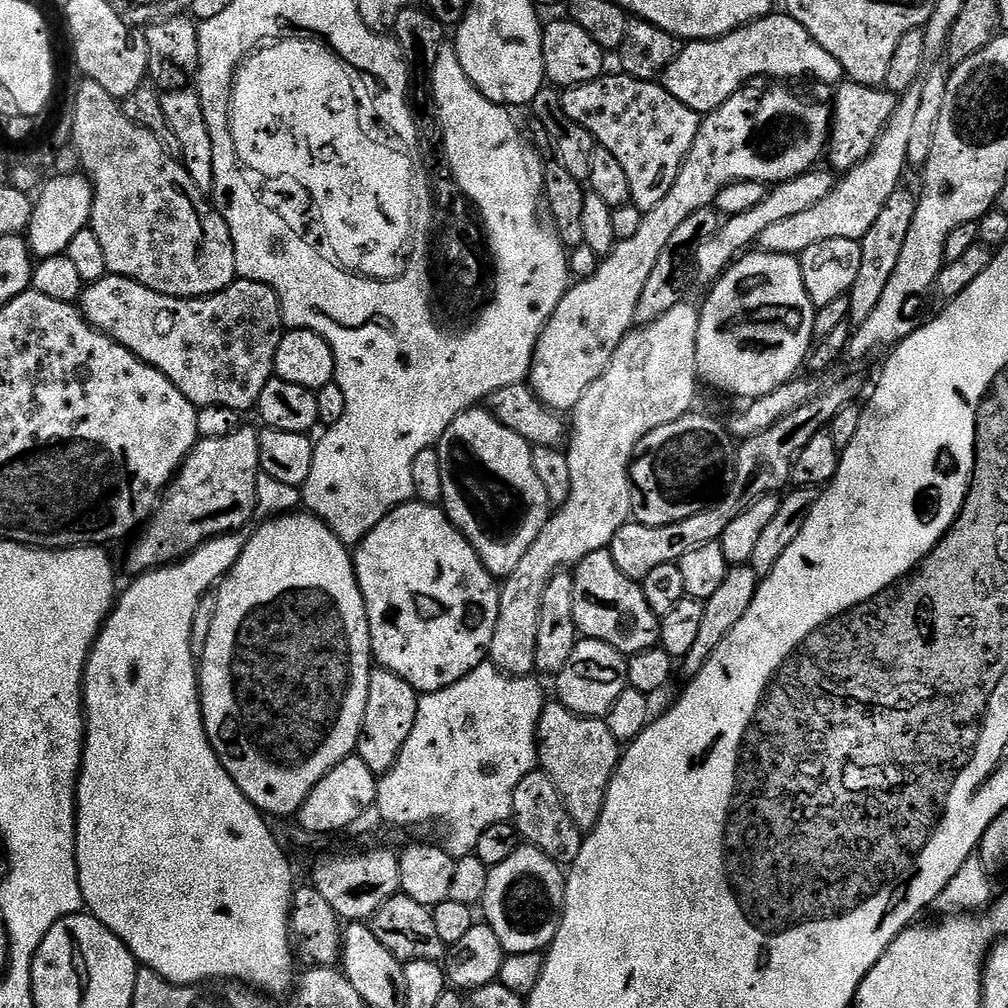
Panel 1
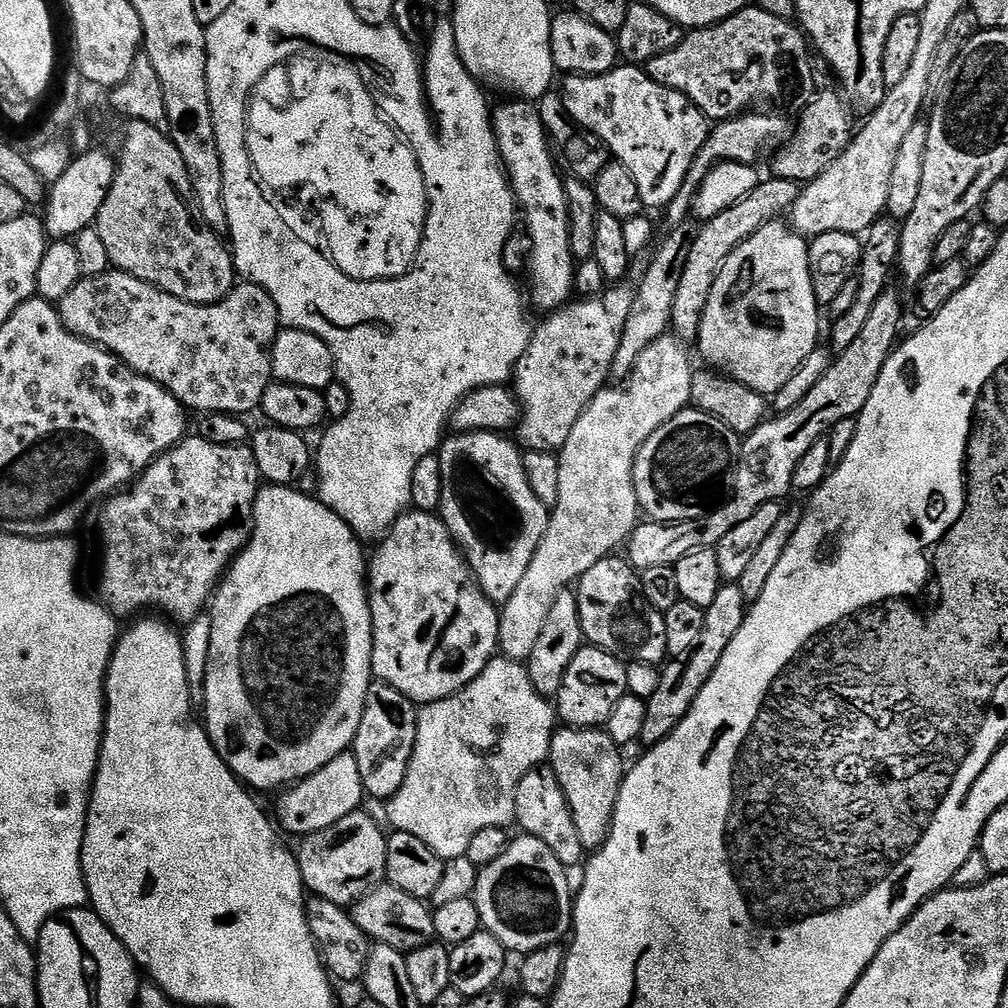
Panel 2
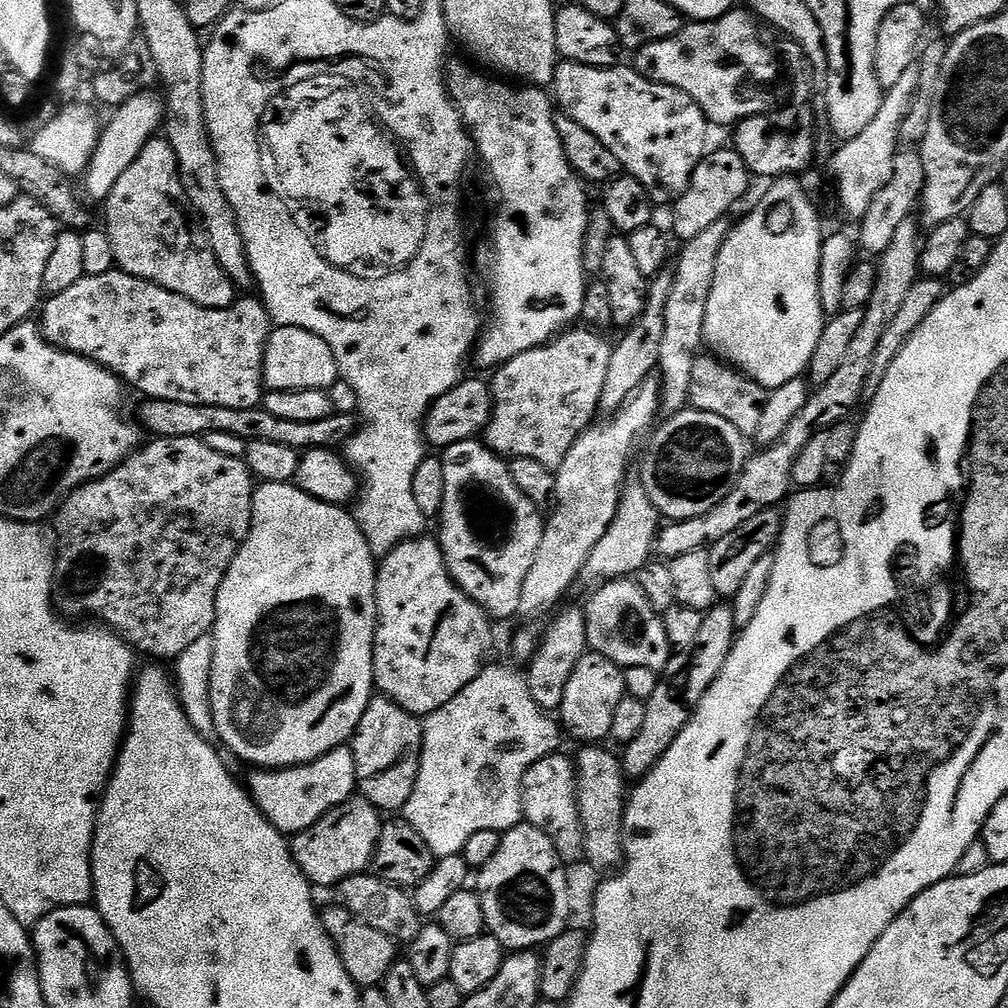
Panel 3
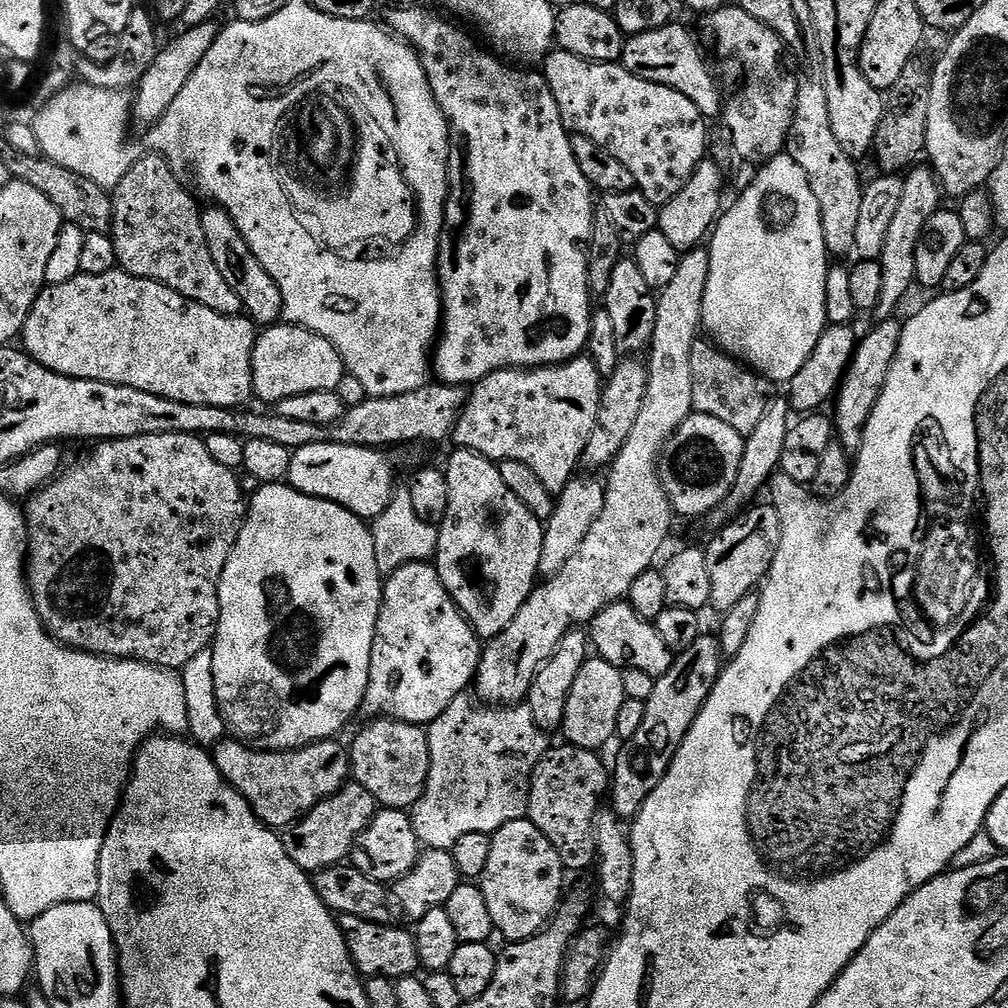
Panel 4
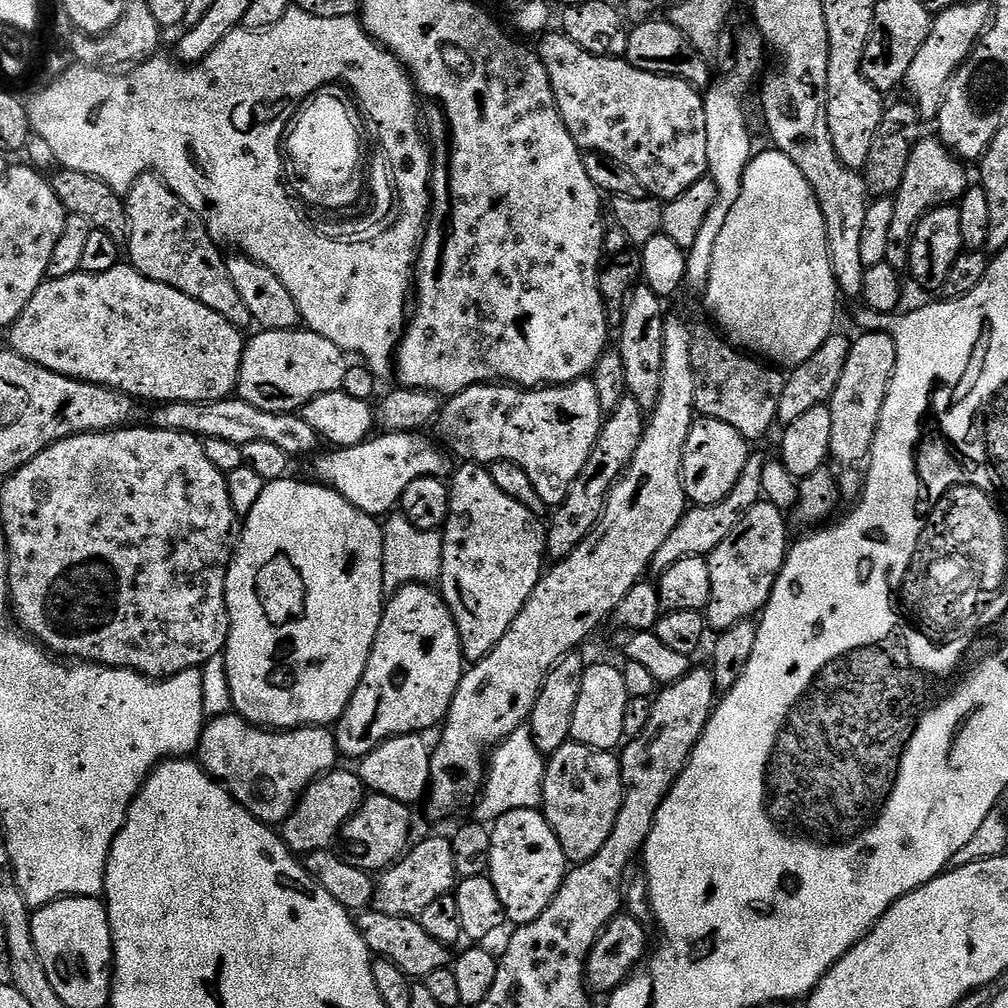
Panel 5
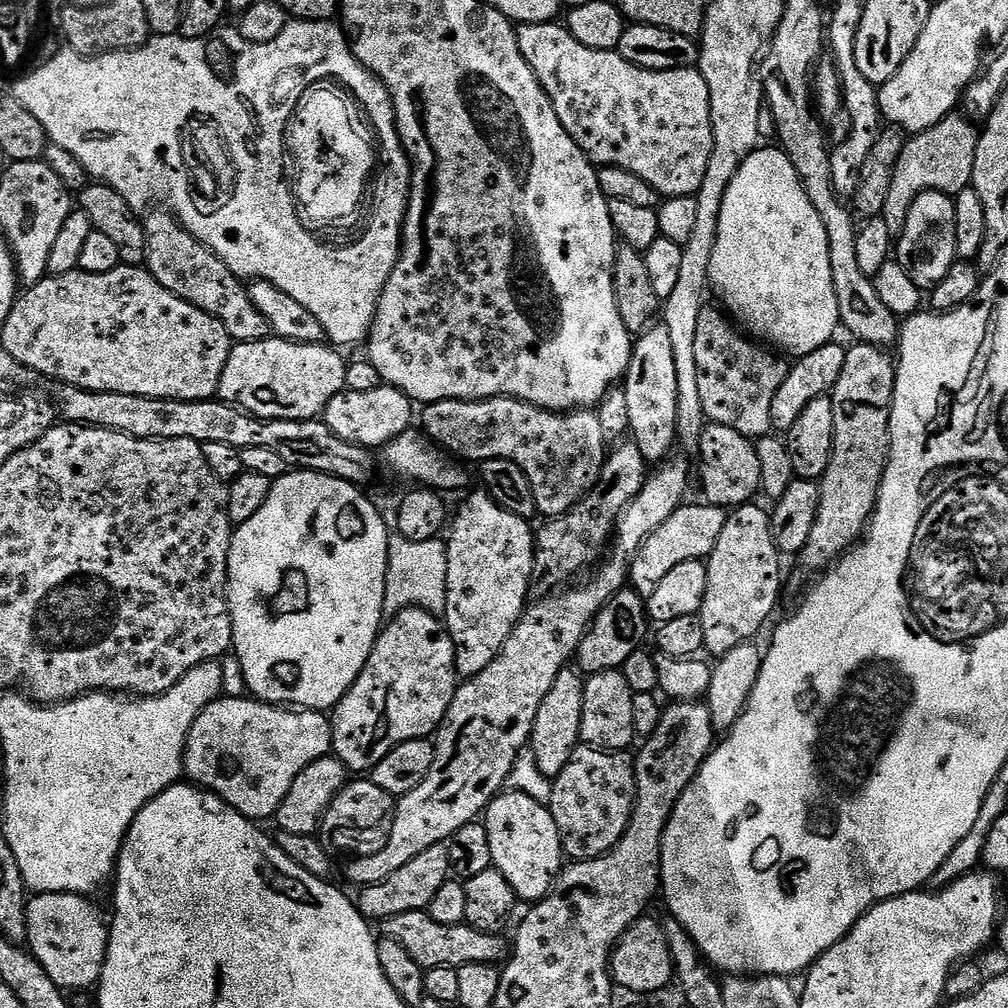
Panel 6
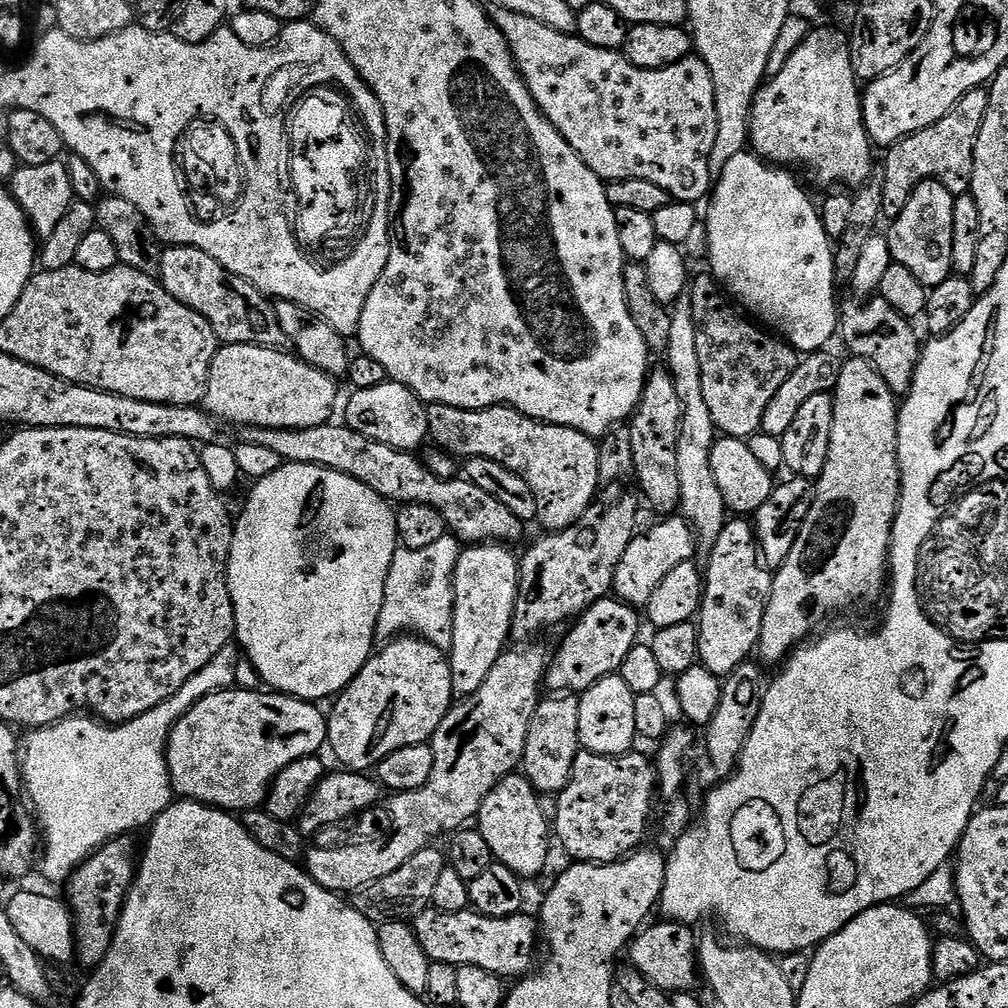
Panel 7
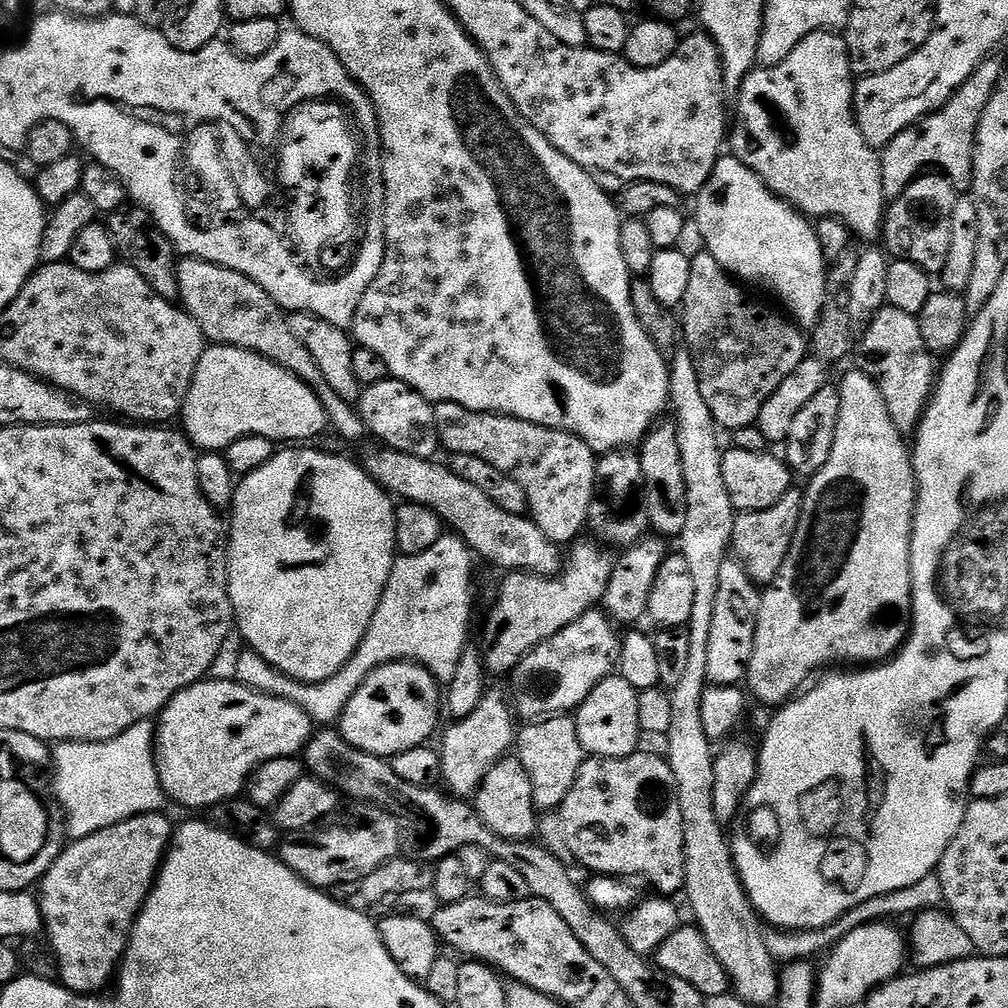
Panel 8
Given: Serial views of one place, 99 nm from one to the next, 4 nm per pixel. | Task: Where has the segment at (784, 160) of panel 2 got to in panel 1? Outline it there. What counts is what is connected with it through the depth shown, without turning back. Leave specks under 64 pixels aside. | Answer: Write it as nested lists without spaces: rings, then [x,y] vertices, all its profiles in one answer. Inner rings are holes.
[[[851,82],[841,83],[838,91],[844,96],[836,96],[833,100],[830,100],[832,123],[830,125],[830,141],[826,149],[826,160],[827,163],[833,164],[831,167],[837,173],[843,174],[849,172],[854,166],[858,166],[858,162],[862,162],[870,155],[872,147],[876,145],[884,129],[888,127],[890,118],[896,109],[897,97],[880,86],[867,88],[864,84],[853,84]]]

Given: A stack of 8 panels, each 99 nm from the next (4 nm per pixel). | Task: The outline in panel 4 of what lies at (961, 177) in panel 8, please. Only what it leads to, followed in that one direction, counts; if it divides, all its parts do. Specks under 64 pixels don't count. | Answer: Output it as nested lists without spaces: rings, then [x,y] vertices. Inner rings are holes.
[[[916,166],[903,177],[902,199],[898,206],[898,214],[890,222],[890,231],[886,234],[886,243],[882,245],[880,265],[882,266],[882,298],[876,307],[875,315],[888,318],[904,300],[904,295],[916,284],[915,255],[918,251],[918,238],[922,238],[922,230],[926,230],[926,222],[941,211],[942,189],[940,179],[928,166]]]

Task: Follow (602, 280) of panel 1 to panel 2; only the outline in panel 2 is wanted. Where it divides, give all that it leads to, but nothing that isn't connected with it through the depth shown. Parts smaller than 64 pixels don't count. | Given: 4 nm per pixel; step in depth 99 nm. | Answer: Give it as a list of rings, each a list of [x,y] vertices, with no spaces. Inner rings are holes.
[[[749,110],[741,115],[732,117],[731,120],[721,120],[709,131],[706,142],[690,168],[690,174],[686,174],[686,182],[682,182],[682,190],[668,203],[666,215],[672,222],[684,222],[689,219],[692,210],[692,199],[698,190],[698,186],[706,178],[710,169],[722,162],[740,162],[742,164],[755,165],[756,159],[763,154],[767,148],[775,149],[777,145],[788,139],[790,135],[790,124],[783,120],[776,112],[756,112]],[[608,286],[601,296],[580,298],[575,301],[577,304],[569,302],[545,315],[540,325],[535,325],[532,341],[514,369],[514,393],[520,402],[520,423],[514,429],[514,436],[527,451],[559,453],[586,406],[590,406],[592,399],[609,383],[614,354],[618,342],[622,342],[622,330],[630,314],[633,293],[631,287],[620,287],[624,286]]]

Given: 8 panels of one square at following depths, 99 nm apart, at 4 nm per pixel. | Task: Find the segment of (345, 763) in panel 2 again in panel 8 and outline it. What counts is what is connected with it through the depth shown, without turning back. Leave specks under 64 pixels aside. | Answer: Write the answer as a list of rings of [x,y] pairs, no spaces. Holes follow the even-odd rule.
[[[205,678],[199,680],[197,684],[191,684],[186,690],[182,690],[168,705],[160,712],[156,725],[156,769],[158,770],[158,778],[162,782],[162,790],[165,797],[169,801],[172,800],[176,804],[181,804],[184,808],[205,808],[211,810],[218,804],[226,804],[230,800],[235,800],[247,789],[248,777],[252,771],[258,766],[262,766],[266,762],[270,762],[274,758],[282,758],[283,756],[299,757],[303,753],[308,741],[314,735],[314,722],[307,716],[302,709],[294,706],[294,702],[283,700],[277,696],[267,696],[265,692],[255,692],[253,688],[247,688],[245,684],[236,680],[214,680]]]

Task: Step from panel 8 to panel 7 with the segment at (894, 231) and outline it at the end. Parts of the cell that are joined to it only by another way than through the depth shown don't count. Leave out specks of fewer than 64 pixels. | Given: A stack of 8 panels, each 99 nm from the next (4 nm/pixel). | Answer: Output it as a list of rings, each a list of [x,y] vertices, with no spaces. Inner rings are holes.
[[[924,180],[910,194],[906,206],[902,206],[902,214],[898,214],[891,221],[892,224],[886,229],[888,245],[893,261],[906,270],[911,270],[914,278],[922,282],[922,286],[929,290],[937,288],[942,282],[946,282],[948,277],[953,275],[952,270],[952,247],[954,246],[954,202],[956,196],[953,189],[948,188],[938,180]]]

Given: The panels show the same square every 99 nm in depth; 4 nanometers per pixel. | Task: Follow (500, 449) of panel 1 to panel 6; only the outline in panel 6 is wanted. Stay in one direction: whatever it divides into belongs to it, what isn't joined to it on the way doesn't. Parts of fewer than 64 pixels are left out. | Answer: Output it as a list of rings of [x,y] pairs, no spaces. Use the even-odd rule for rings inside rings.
[[[477,490],[473,496],[466,497],[464,505],[457,512],[455,509],[454,523],[446,536],[448,589],[442,620],[456,647],[457,677],[471,678],[482,674],[482,670],[486,670],[486,666],[490,666],[490,662],[498,658],[502,646],[506,646],[506,638],[510,638],[510,634],[520,623],[526,611],[532,591],[532,571],[536,561],[536,537],[532,526],[518,514],[503,508],[483,490]]]

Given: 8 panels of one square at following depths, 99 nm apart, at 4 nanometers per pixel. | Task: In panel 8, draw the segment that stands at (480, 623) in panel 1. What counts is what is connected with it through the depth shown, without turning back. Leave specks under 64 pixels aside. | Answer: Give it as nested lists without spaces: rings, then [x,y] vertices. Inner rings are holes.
[[[411,662],[383,664],[368,675],[366,682],[358,686],[354,698],[346,702],[338,731],[350,746],[366,754],[391,758],[402,754],[402,750],[425,747],[431,741],[428,739],[437,735],[440,712],[442,716],[441,685],[422,665]]]

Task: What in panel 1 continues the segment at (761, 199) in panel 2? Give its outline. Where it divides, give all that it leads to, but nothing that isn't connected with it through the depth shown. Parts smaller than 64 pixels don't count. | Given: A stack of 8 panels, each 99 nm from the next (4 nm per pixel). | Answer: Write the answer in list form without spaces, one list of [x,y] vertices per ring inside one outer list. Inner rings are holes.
[[[813,170],[793,180],[775,185],[769,191],[767,198],[762,202],[758,202],[758,206],[746,210],[746,214],[727,217],[714,234],[714,238],[704,240],[702,246],[699,247],[696,255],[695,283],[708,286],[719,280],[741,253],[751,249],[759,241],[761,234],[769,226],[775,226],[786,218],[794,218],[794,214],[803,214],[805,210],[818,206],[818,202],[822,202],[822,198],[826,198],[828,194],[836,189],[837,181],[837,177],[831,171],[828,171],[829,173],[820,171]]]

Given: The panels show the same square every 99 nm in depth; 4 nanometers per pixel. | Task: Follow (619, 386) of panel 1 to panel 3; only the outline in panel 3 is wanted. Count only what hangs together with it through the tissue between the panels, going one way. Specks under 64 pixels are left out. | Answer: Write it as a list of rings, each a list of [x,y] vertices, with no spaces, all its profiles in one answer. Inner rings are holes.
[[[650,378],[616,415],[593,423],[574,446],[570,446],[566,462],[555,469],[556,503],[550,512],[552,517],[549,515],[544,525],[534,566],[530,566],[530,574],[526,574],[526,582],[522,585],[521,617],[551,613],[567,594],[568,587],[581,579],[594,546],[602,542],[602,534],[606,534],[620,505],[620,494],[626,483],[624,475],[628,472],[628,459],[632,456],[636,435],[647,433],[653,427],[652,419],[661,408],[659,379]]]

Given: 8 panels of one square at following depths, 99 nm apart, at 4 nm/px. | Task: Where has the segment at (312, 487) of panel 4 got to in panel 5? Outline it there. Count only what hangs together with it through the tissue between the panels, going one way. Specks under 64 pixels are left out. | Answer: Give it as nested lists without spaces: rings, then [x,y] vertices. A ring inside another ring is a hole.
[[[385,432],[358,446],[331,449],[315,462],[315,477],[364,513],[385,517],[399,505],[402,494],[415,479],[438,477],[446,480],[455,471],[453,457],[434,438],[433,441],[424,435],[422,432]]]

